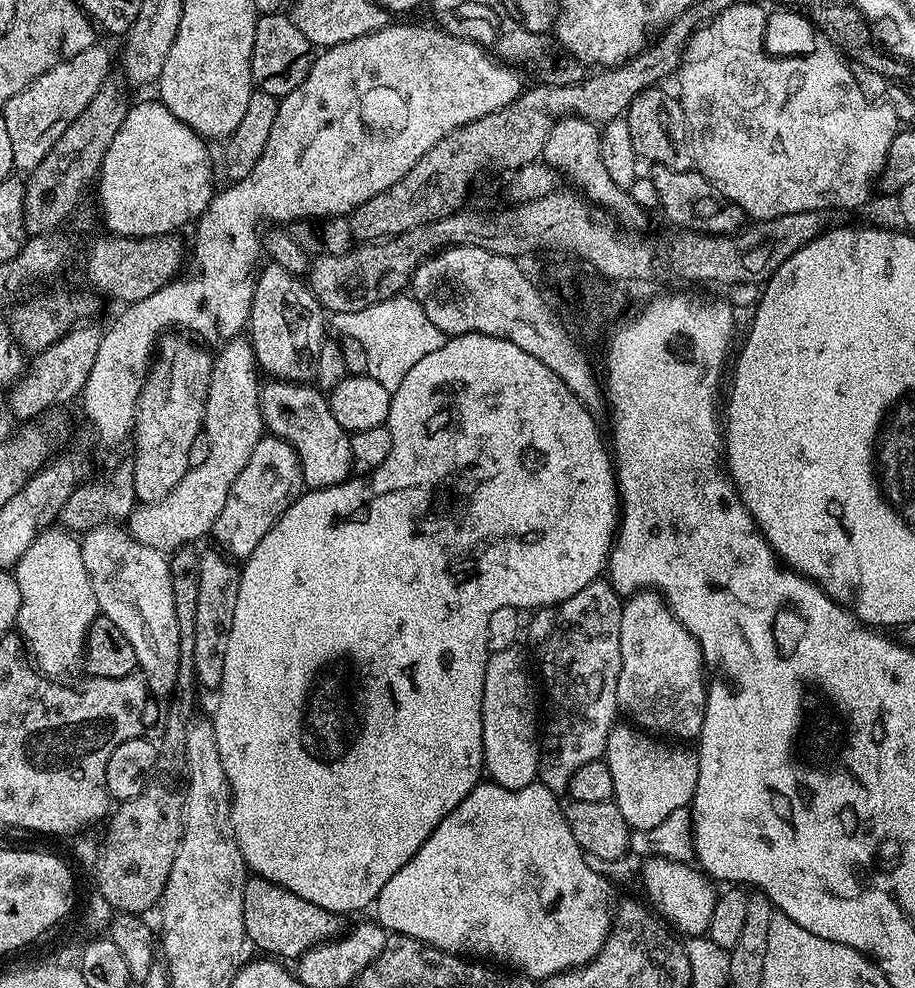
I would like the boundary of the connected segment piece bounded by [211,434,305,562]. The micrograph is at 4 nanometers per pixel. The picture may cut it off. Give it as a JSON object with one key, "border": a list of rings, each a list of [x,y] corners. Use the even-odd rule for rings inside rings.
{"border":[[[271,434],[261,436],[258,446],[254,446],[254,454],[250,454],[250,462],[246,462],[242,474],[234,478],[234,486],[230,486],[230,494],[226,494],[226,506],[222,506],[222,514],[211,530],[211,535],[220,543],[217,544],[219,551],[236,562],[247,560],[250,554],[254,554],[254,546],[266,538],[269,525],[276,524],[280,515],[304,491],[302,466],[295,450],[282,438]],[[256,519],[268,520],[269,525],[252,524]]]}

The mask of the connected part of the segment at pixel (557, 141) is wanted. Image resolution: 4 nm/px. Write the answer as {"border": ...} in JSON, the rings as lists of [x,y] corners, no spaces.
{"border":[[[567,116],[565,120],[557,120],[550,130],[550,138],[546,138],[542,160],[560,172],[565,181],[568,180],[573,189],[583,195],[601,209],[607,210],[623,227],[636,230],[641,227],[646,216],[645,209],[639,208],[628,196],[625,189],[620,188],[606,174],[606,166],[602,166],[600,154],[600,128],[577,116]]]}

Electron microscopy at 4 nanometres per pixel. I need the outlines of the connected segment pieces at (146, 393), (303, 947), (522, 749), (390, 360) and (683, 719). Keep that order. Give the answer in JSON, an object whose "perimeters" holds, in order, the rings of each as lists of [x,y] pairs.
{"perimeters":[[[[167,336],[159,341],[158,355],[138,398],[136,422],[132,426],[136,456],[131,457],[131,462],[134,490],[140,504],[153,504],[166,498],[188,473],[190,446],[204,426],[204,407],[212,377],[213,357],[207,356],[199,343]]],[[[253,875],[244,887],[242,922],[246,926],[246,934],[249,941],[257,944],[264,951],[261,953],[269,957],[298,958],[315,944],[323,944],[325,940],[341,935],[340,920],[337,913],[322,910],[322,906],[314,906],[314,902],[306,902],[306,898],[298,898],[298,894],[261,876]]],[[[513,646],[506,650],[498,650],[491,653],[488,658],[488,665],[486,666],[486,682],[482,686],[482,746],[484,747],[484,772],[489,776],[491,783],[509,788],[510,790],[518,790],[522,786],[530,786],[537,783],[538,773],[540,770],[540,741],[538,739],[538,716],[536,720],[536,700],[532,697],[532,680],[528,677],[528,668],[530,672],[530,660],[525,652],[520,649],[520,646]]],[[[408,294],[392,296],[363,310],[335,312],[331,315],[330,324],[340,332],[339,335],[360,341],[368,359],[366,374],[388,391],[400,386],[402,378],[419,359],[434,353],[448,339],[426,316],[415,297]]],[[[633,592],[620,610],[622,666],[618,674],[616,702],[628,711],[633,725],[660,738],[692,742],[699,737],[704,721],[706,669],[698,642],[678,622],[661,593]]]]}

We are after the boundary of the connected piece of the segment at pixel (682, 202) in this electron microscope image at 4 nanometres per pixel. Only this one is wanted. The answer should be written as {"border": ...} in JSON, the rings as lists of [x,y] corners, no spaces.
{"border":[[[659,166],[650,172],[660,199],[659,211],[669,220],[669,225],[690,232],[709,232],[712,236],[731,236],[745,227],[746,217],[734,202],[727,200],[701,172],[679,172]]]}

